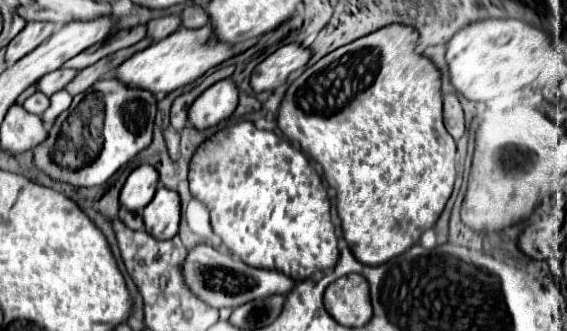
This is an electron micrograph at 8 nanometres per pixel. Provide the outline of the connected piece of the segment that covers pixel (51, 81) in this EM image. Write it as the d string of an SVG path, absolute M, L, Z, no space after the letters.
M57 69L57 71L51 71L49 75L39 79L39 91L43 91L47 97L51 97L53 93L65 89L65 85L69 81L73 81L73 77L77 73L79 73L77 69Z

